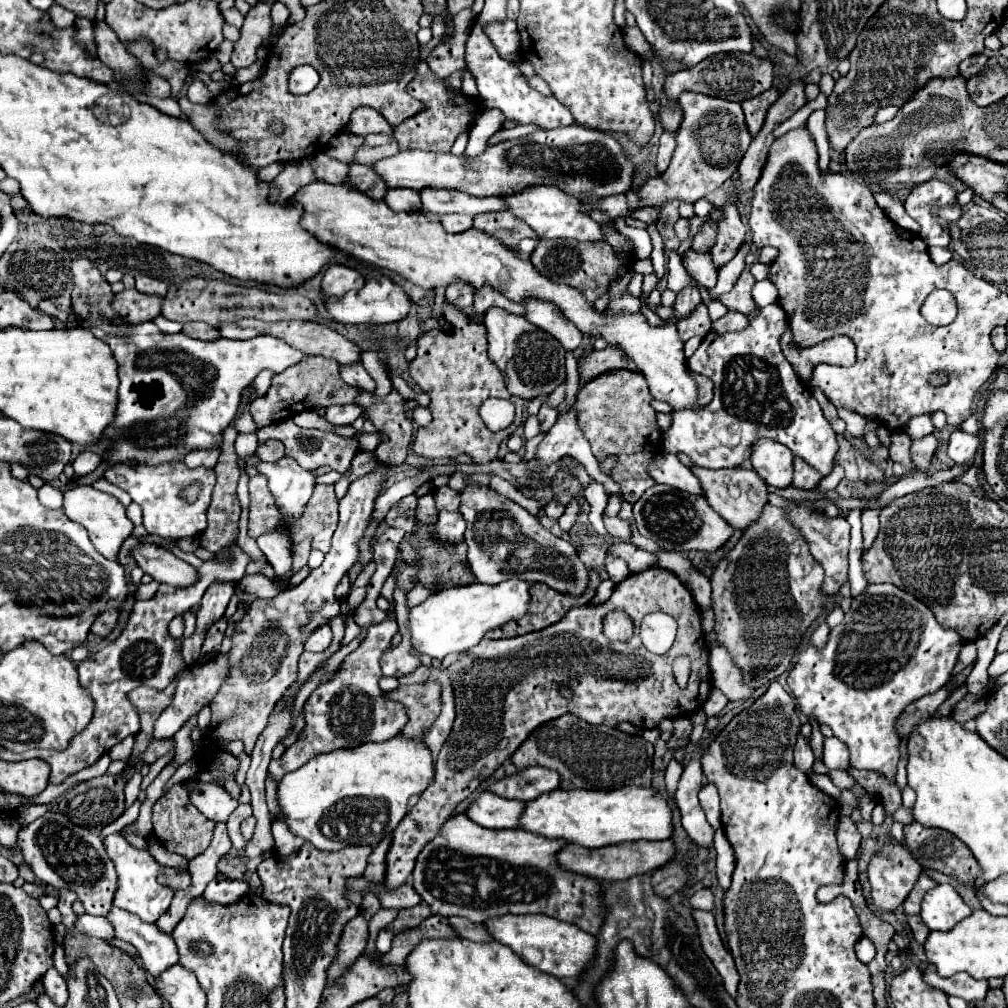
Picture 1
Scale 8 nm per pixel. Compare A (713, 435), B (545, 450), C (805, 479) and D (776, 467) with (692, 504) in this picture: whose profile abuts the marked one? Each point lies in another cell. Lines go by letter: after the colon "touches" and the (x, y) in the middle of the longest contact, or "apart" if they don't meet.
A: apart
B: touches (633, 513)
C: apart
D: apart

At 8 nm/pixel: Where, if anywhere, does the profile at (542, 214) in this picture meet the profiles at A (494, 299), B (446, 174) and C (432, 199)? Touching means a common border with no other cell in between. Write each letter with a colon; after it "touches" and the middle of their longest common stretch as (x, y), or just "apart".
A: apart
B: touches (544, 184)
C: touches (505, 202)

